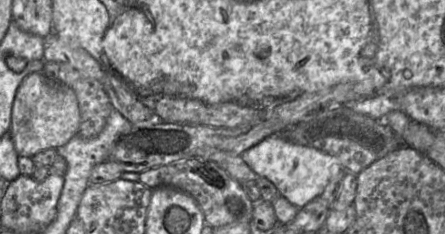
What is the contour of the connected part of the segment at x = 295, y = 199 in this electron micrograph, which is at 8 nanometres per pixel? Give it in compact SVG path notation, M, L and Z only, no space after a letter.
M280 135L265 138L245 150L241 157L257 176L270 180L279 193L298 209L320 196L332 176L346 171L335 156L313 147L289 142Z

